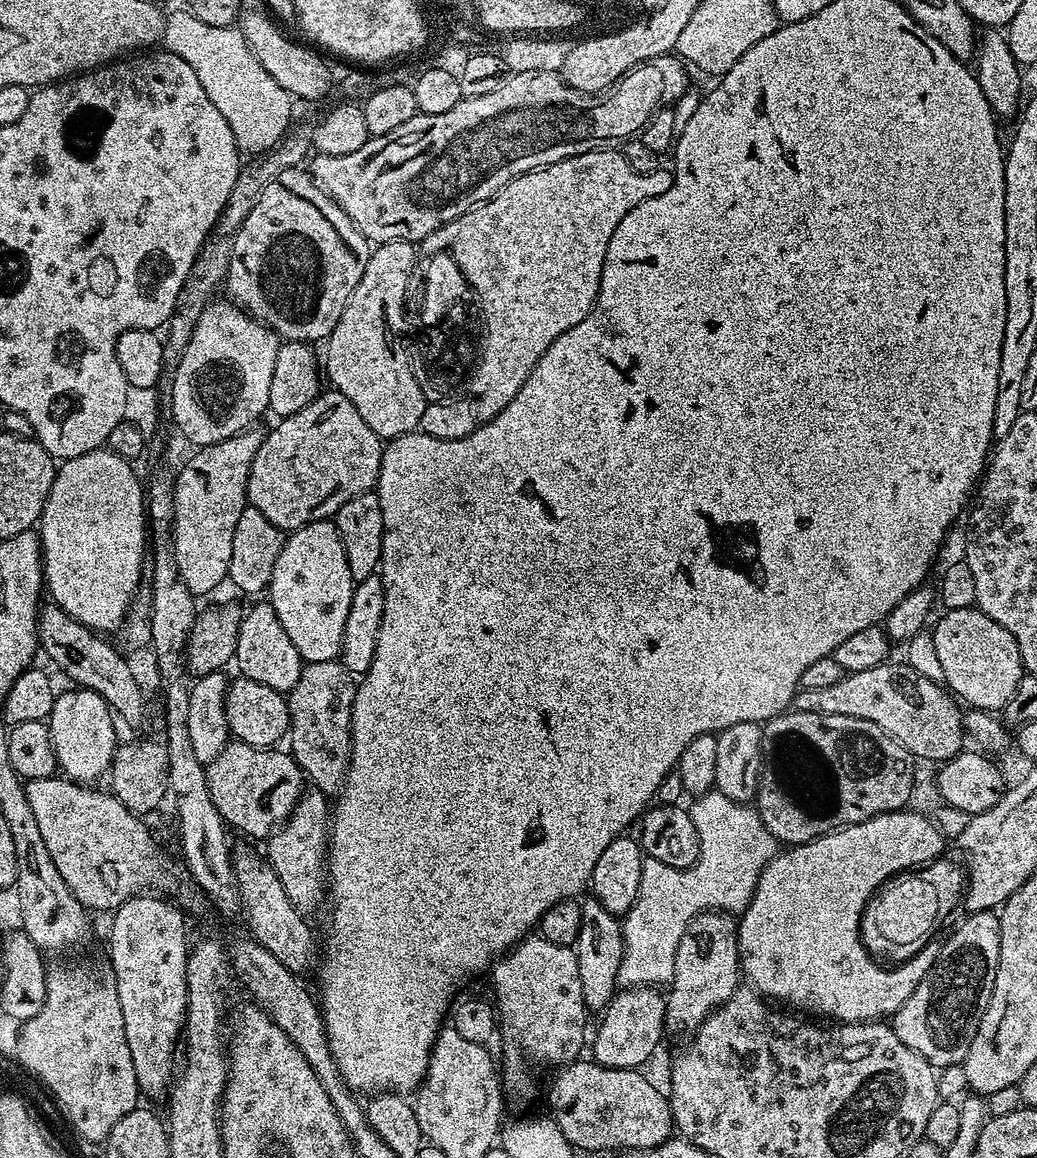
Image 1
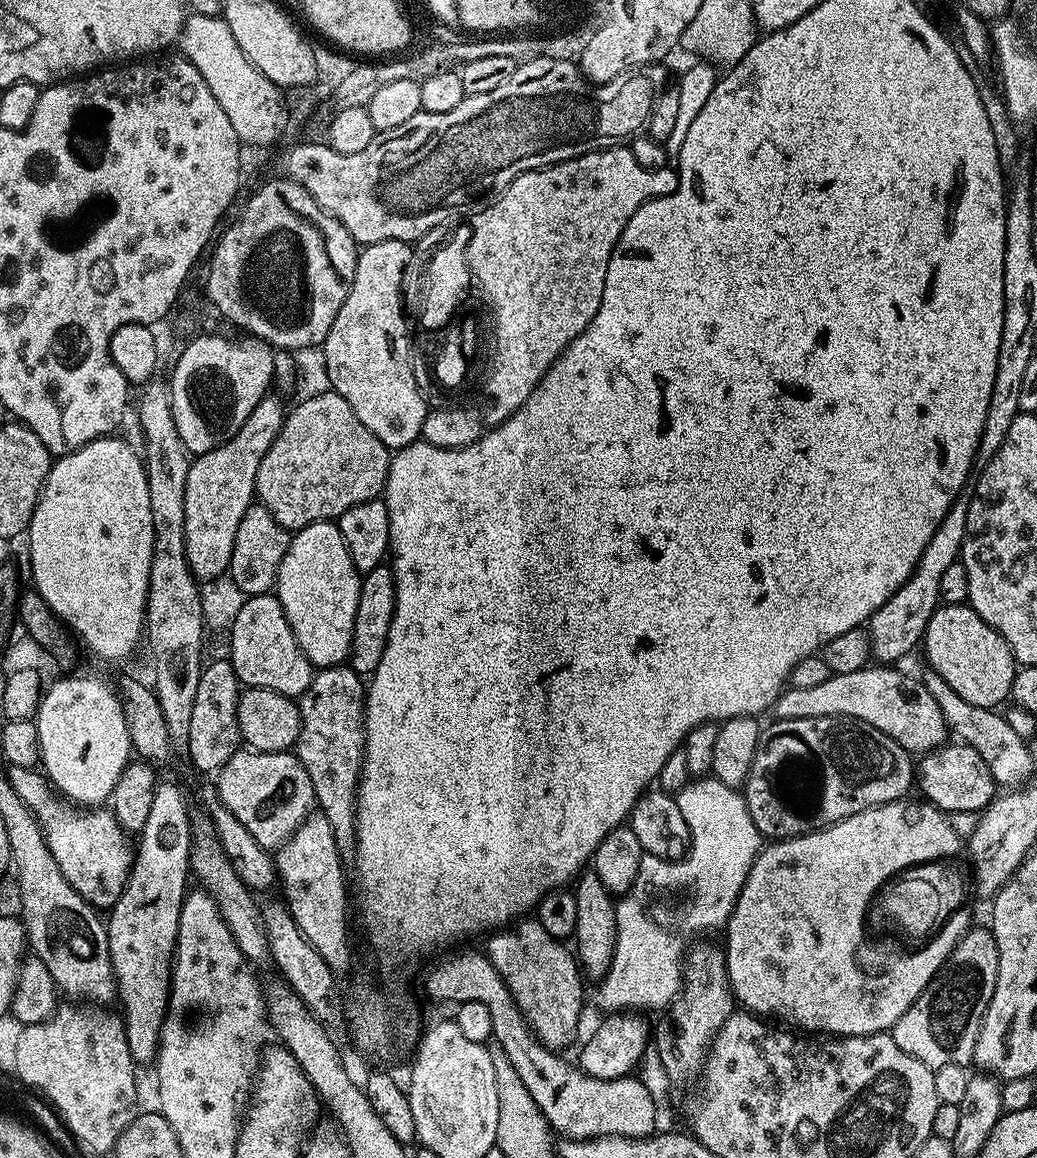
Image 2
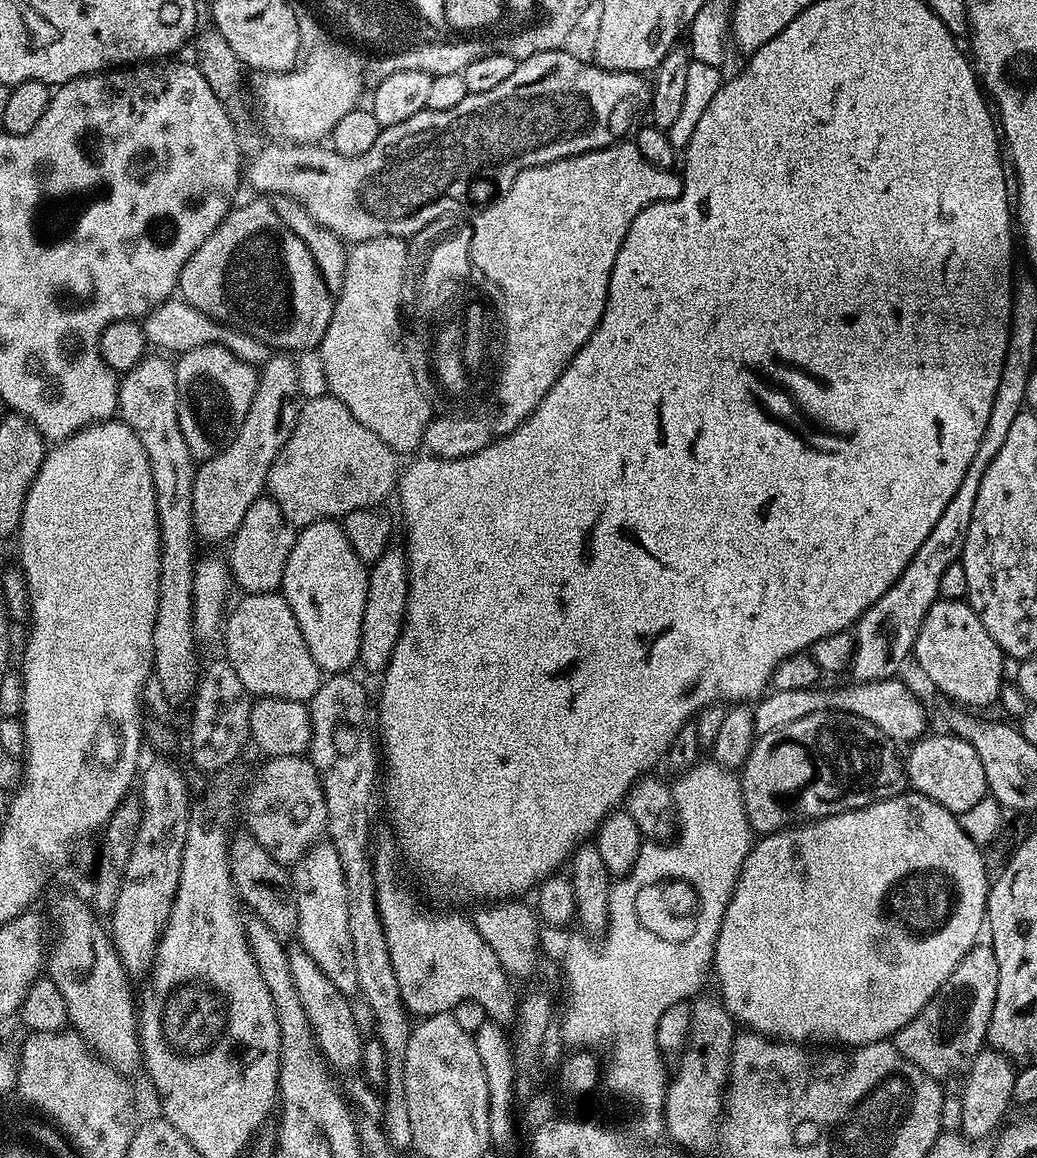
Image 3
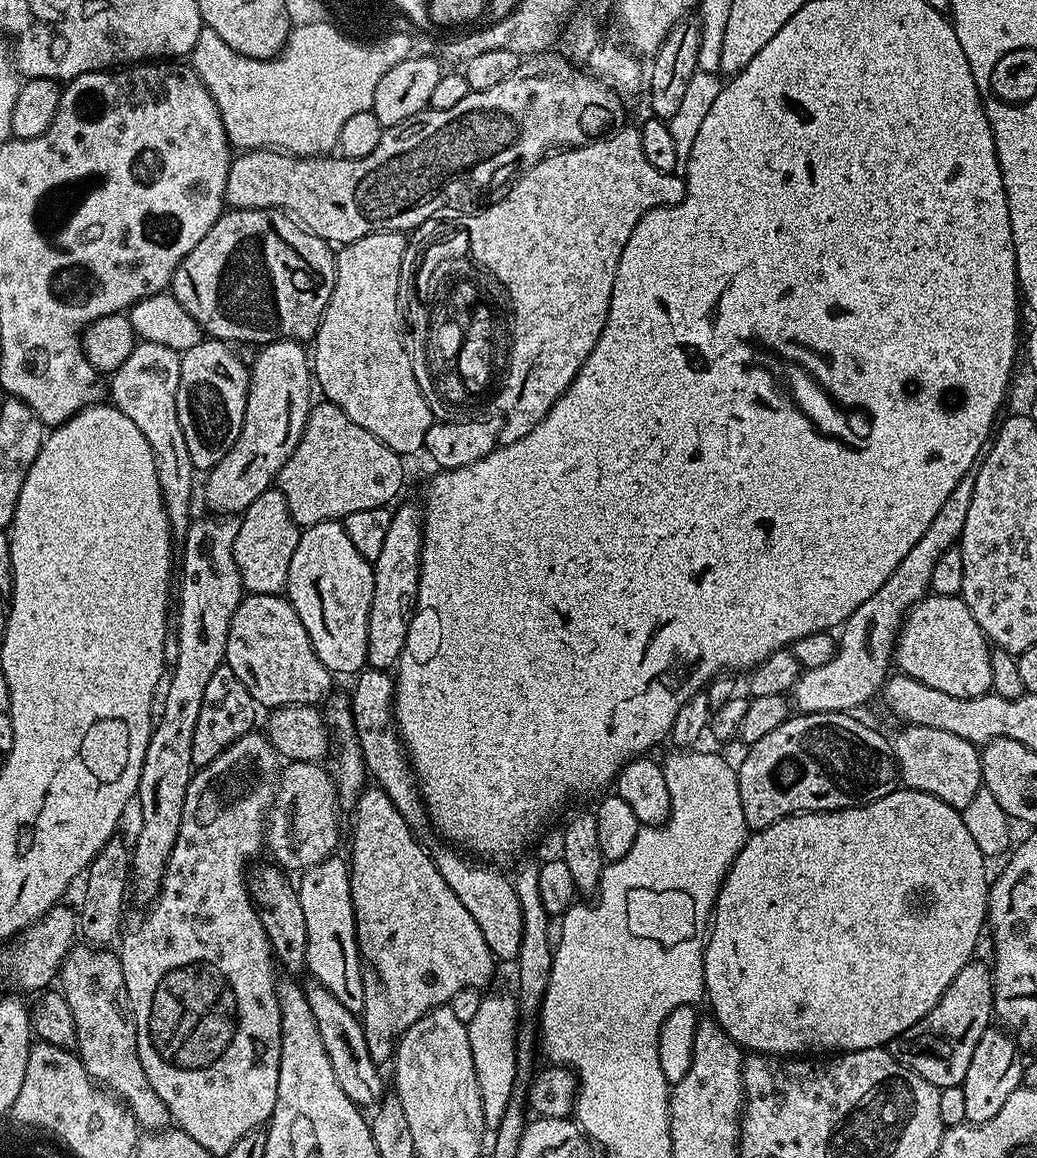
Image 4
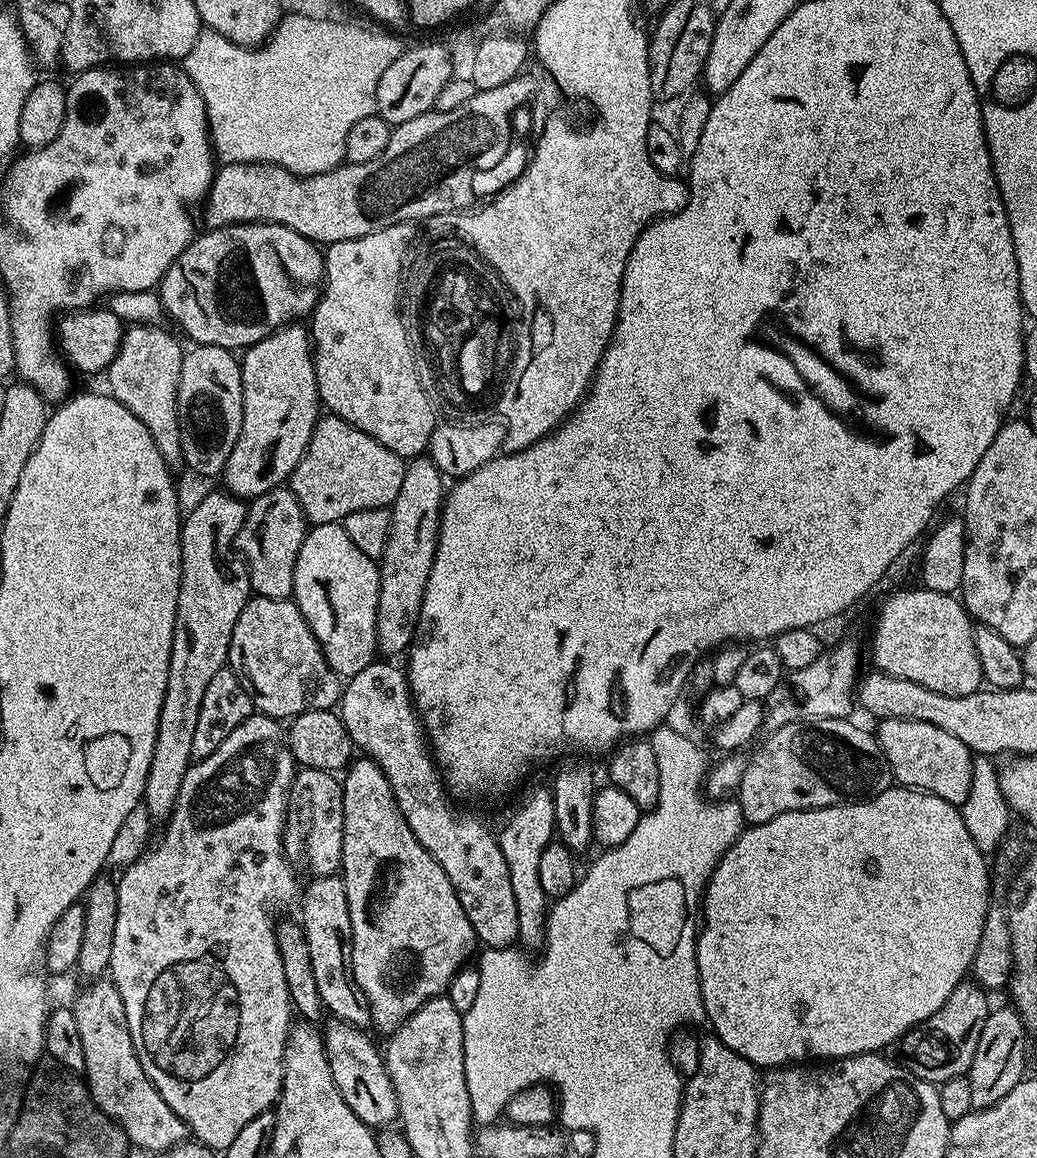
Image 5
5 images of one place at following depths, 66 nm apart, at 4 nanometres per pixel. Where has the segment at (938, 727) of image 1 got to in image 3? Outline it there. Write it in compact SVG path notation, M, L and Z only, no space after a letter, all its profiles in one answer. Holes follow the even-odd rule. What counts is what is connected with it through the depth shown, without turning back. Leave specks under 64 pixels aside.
M875 680L874 682L847 682L833 692L823 692L820 686L806 690L772 690L759 697L754 704L754 726L756 736L765 736L798 718L806 718L815 712L831 710L845 716L857 716L874 725L880 733L893 742L908 740L915 742L929 731L928 716L924 713L924 704L900 681Z

